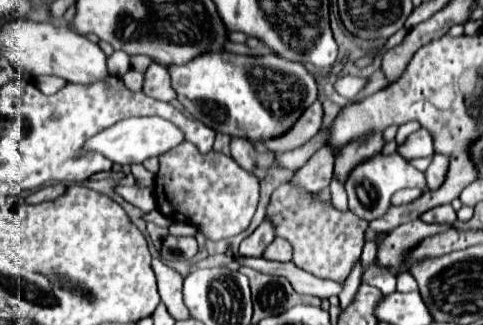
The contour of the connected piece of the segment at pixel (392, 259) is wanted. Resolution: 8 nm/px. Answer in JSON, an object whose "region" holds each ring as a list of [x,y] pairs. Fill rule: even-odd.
{"region":[[[413,220],[407,224],[397,226],[395,230],[391,230],[387,234],[387,238],[383,240],[379,252],[377,252],[377,260],[379,264],[387,266],[389,270],[395,270],[395,266],[405,258],[405,250],[411,248],[413,244],[417,244],[419,240],[423,240],[425,236],[443,232],[447,226],[441,224],[425,224],[421,220]]]}

